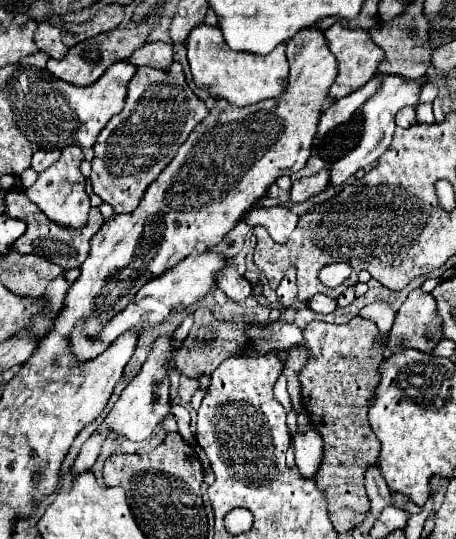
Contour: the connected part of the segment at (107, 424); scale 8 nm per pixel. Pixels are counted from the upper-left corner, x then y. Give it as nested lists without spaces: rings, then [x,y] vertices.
[[[171,333],[163,335],[155,341],[155,345],[149,353],[149,359],[143,365],[141,373],[125,387],[119,401],[115,403],[111,413],[105,417],[105,421],[97,427],[97,431],[109,429],[111,433],[127,437],[131,441],[145,441],[147,437],[151,437],[155,427],[171,413],[171,407],[169,407],[169,379],[167,379],[167,373],[169,373],[167,361],[175,355],[175,349],[171,347],[171,341],[173,341]]]

